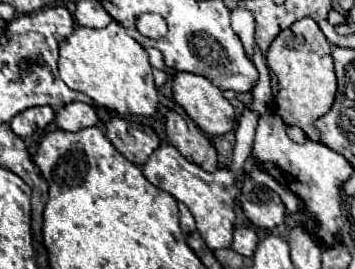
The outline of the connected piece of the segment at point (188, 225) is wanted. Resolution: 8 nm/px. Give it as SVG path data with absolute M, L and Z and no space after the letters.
M180 202L178 204L178 208L180 208L180 228L182 228L182 232L184 234L190 234L192 230L196 230L196 224L194 224L194 218L192 218L192 214L190 214L190 210Z

